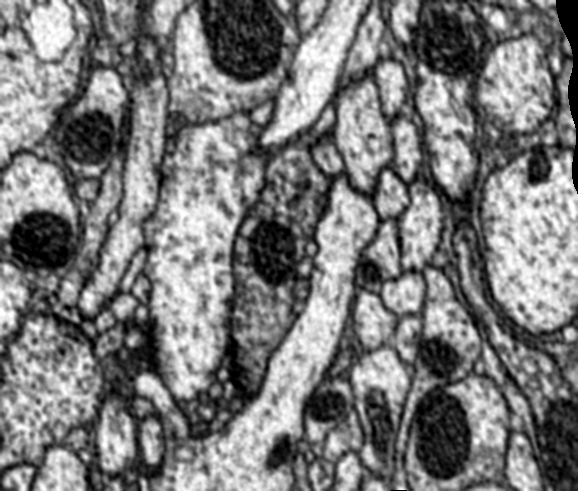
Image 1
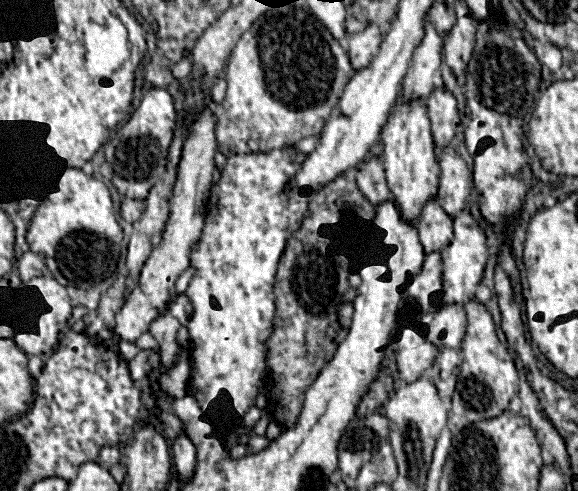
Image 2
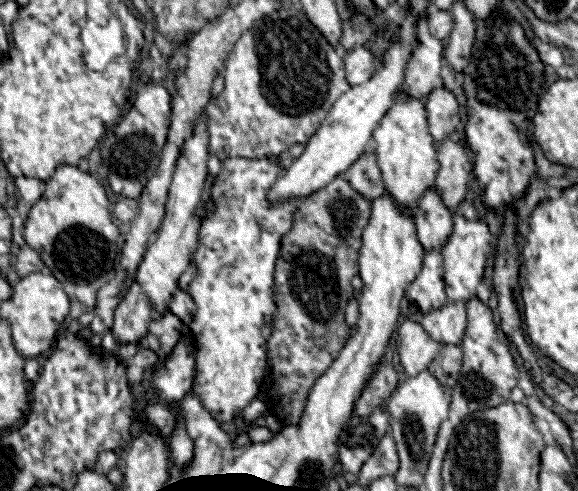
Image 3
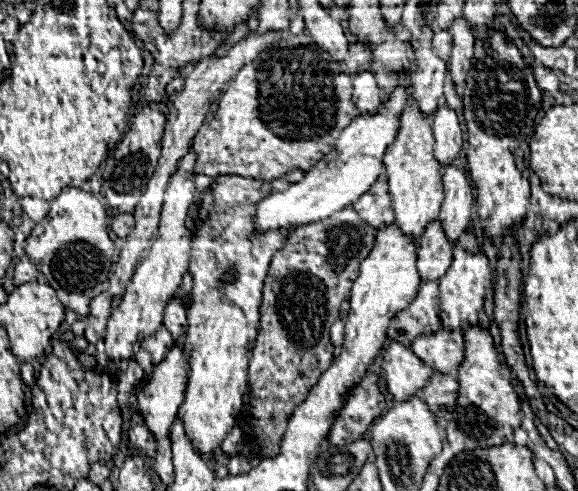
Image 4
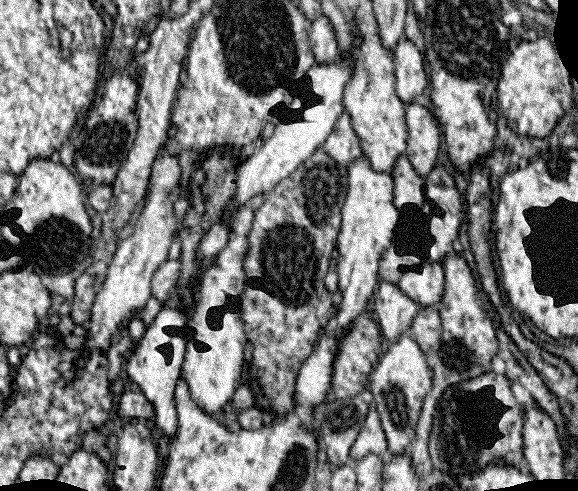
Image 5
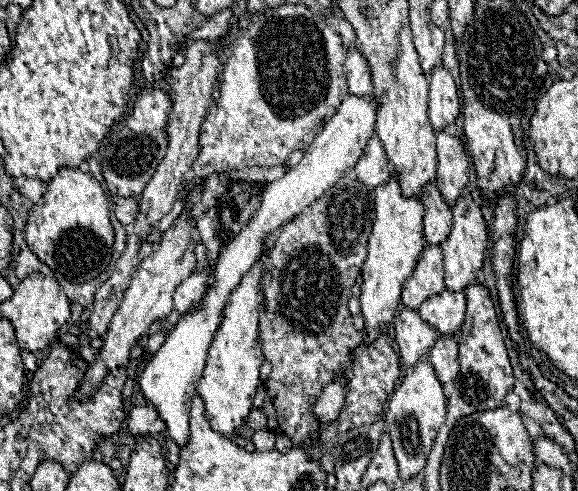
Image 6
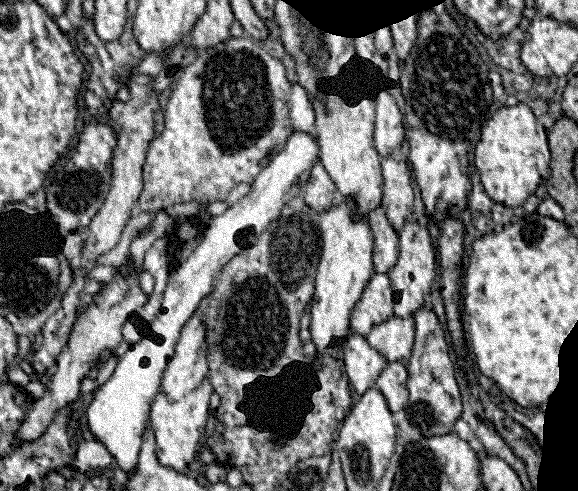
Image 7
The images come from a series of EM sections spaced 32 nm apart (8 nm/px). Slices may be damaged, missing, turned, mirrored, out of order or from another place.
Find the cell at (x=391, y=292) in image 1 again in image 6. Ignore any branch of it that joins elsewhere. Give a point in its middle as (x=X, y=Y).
(x=445, y=313)

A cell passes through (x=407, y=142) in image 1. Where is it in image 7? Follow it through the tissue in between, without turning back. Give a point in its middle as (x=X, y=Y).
(x=398, y=195)

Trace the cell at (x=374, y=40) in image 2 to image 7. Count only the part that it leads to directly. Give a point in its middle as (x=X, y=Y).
(x=303, y=120)

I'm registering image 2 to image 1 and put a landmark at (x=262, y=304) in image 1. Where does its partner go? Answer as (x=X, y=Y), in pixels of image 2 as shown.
(x=302, y=333)

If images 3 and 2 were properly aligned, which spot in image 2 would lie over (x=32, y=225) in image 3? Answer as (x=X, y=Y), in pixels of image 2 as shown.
(x=34, y=228)

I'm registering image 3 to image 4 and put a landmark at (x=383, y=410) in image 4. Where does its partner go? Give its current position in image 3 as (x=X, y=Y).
(x=398, y=383)

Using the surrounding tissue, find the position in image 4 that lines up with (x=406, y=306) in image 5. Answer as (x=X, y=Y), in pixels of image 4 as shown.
(x=418, y=366)

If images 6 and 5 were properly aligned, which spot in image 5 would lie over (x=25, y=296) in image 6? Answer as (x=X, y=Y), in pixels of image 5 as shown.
(x=4, y=290)

